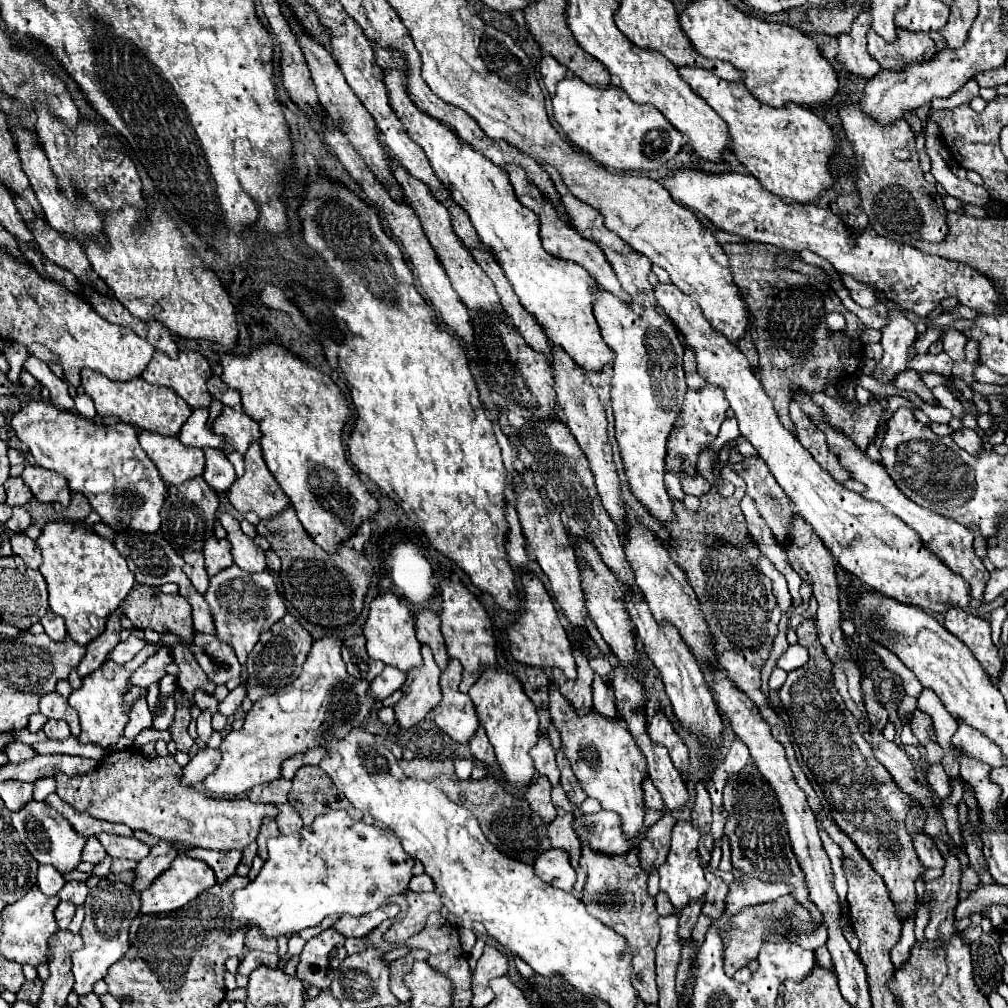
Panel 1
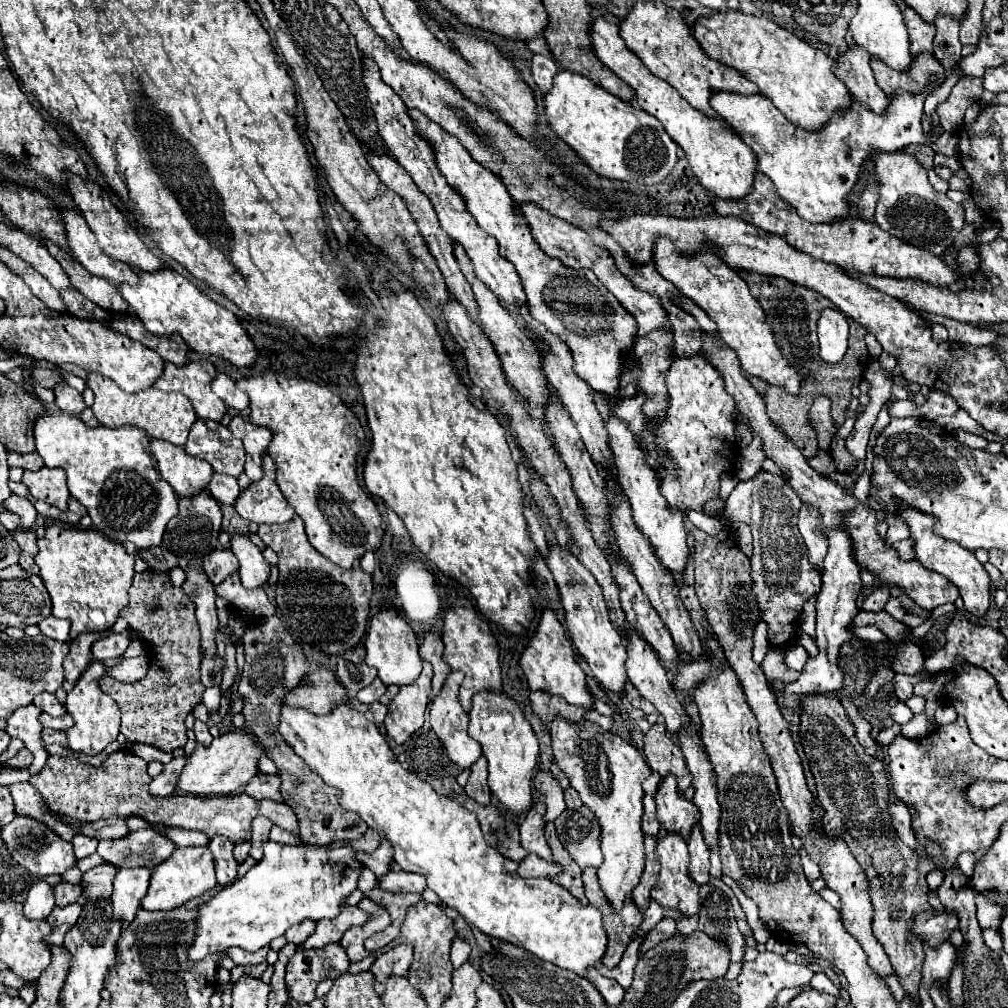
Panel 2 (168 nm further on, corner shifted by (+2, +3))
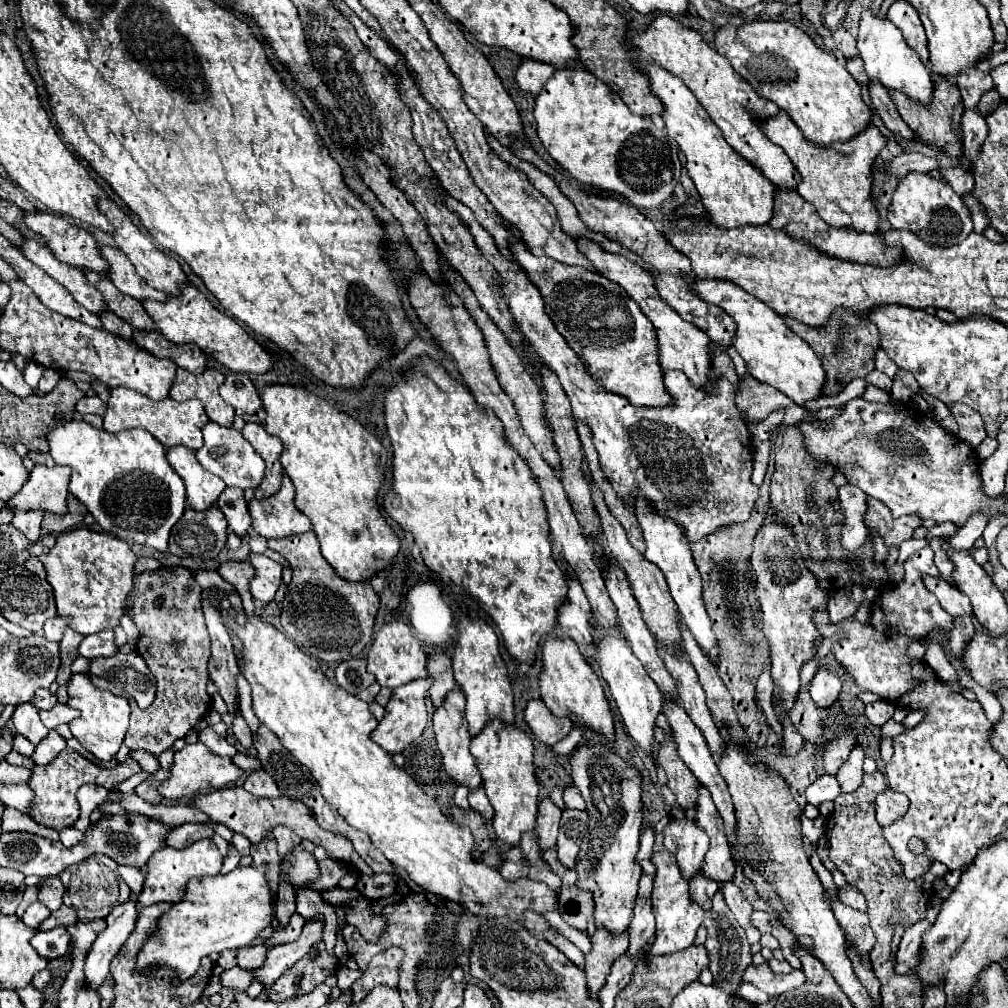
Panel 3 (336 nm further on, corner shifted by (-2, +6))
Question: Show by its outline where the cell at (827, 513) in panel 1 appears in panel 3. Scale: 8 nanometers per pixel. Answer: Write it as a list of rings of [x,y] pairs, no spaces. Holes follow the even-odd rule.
[[[929,575],[923,577],[923,583],[925,583],[927,591],[931,591],[939,599],[939,605],[947,613],[951,613],[953,617],[965,615],[965,613],[971,615],[971,603],[969,603],[967,595],[963,595],[957,587],[953,587],[951,583],[947,583],[941,577],[929,577]]]

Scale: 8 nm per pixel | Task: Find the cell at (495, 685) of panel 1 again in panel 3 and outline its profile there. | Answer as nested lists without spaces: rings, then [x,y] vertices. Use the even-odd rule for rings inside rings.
[[[493,719],[471,743],[471,753],[479,761],[479,771],[483,775],[485,793],[495,809],[493,829],[495,835],[507,845],[519,845],[525,831],[535,827],[537,803],[539,803],[539,783],[533,767],[535,745],[533,739],[519,727],[509,725],[501,719]]]

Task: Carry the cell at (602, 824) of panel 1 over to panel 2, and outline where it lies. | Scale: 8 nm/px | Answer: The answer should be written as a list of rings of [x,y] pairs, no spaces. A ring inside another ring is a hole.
[[[581,806],[579,810],[567,808],[555,820],[555,828],[561,844],[581,868],[599,866],[599,862],[603,862],[599,850],[599,824],[587,806]]]

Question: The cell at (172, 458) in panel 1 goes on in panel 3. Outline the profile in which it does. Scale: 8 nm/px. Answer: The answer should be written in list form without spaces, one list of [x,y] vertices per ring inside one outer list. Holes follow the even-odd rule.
[[[169,447],[167,461],[183,479],[187,487],[187,501],[197,511],[209,509],[225,489],[223,479],[205,471],[195,459],[195,451],[187,447]]]

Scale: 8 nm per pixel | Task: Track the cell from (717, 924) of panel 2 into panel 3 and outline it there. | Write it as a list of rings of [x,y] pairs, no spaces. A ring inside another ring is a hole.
[[[717,891],[711,899],[711,909],[705,911],[705,927],[707,927],[707,941],[705,947],[711,955],[711,965],[709,969],[713,971],[713,985],[723,987],[725,991],[735,991],[737,983],[741,981],[741,975],[745,967],[751,963],[751,951],[749,951],[749,941],[743,931],[743,927],[737,925],[735,915],[731,913],[729,905],[723,899],[723,893]]]

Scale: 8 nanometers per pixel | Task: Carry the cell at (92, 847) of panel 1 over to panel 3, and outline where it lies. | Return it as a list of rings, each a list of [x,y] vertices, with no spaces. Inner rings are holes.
[[[67,827],[67,829],[61,831],[61,843],[65,847],[77,845],[77,843],[81,843],[81,839],[83,839],[83,833],[79,829],[75,829],[75,827]]]

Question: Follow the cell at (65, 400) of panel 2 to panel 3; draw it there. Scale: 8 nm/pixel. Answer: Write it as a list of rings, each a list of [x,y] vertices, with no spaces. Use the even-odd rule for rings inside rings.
[[[83,397],[79,399],[79,403],[75,405],[75,411],[85,415],[85,413],[95,413],[95,415],[103,415],[105,413],[105,403],[99,397]]]

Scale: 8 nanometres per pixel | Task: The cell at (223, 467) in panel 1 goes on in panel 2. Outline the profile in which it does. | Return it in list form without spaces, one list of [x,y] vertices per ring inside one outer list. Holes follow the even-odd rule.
[[[213,474],[211,478],[211,486],[209,486],[209,494],[225,506],[233,506],[237,496],[239,496],[241,488],[237,484],[235,478],[219,478],[219,474]]]

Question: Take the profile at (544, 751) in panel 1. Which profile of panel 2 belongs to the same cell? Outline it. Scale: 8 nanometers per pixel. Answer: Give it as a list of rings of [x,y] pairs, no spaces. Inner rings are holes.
[[[537,772],[535,790],[545,796],[545,804],[547,804],[545,822],[553,822],[567,808],[559,782],[555,780],[555,776],[551,772]]]

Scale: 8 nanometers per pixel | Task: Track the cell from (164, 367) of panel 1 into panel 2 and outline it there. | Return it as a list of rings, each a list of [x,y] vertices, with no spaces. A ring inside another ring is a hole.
[[[207,360],[189,362],[183,368],[165,362],[163,376],[155,382],[155,388],[163,392],[183,392],[191,400],[199,418],[221,422],[227,412],[227,406],[211,390],[211,382],[215,380],[215,376],[217,370]]]

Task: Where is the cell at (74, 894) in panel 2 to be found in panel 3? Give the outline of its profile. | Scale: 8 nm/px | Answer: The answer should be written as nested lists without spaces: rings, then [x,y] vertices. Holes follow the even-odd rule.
[[[53,877],[53,879],[49,879],[49,881],[43,883],[37,899],[43,905],[47,905],[51,911],[55,911],[55,909],[59,909],[63,905],[63,891],[65,891],[65,887],[63,887],[61,879]]]

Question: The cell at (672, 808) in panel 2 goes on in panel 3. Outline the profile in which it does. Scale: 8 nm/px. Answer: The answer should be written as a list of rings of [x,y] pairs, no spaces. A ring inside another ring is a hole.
[[[671,819],[663,831],[665,849],[675,853],[679,867],[687,879],[701,871],[703,857],[709,847],[707,833],[697,825],[695,819]]]

